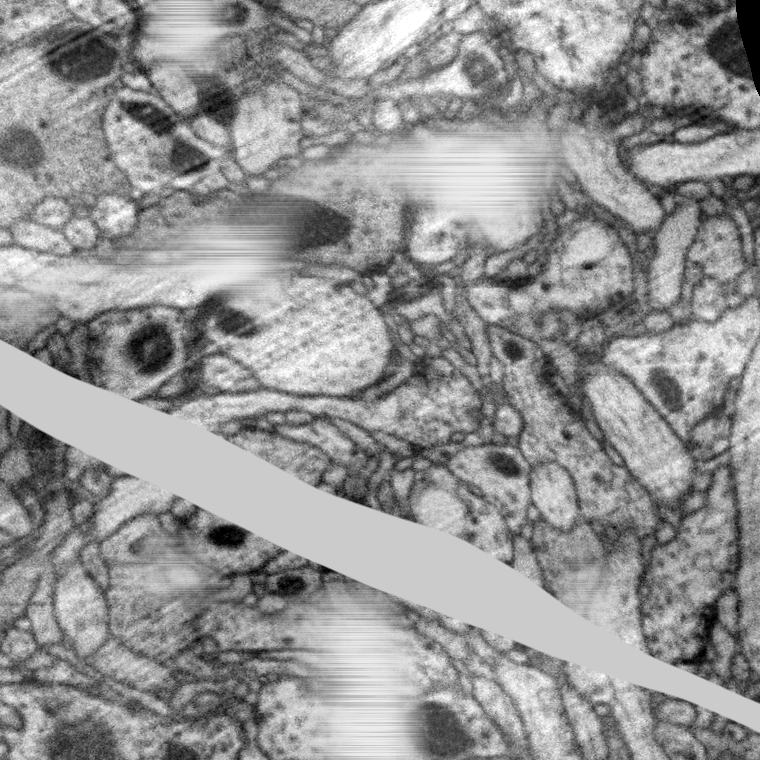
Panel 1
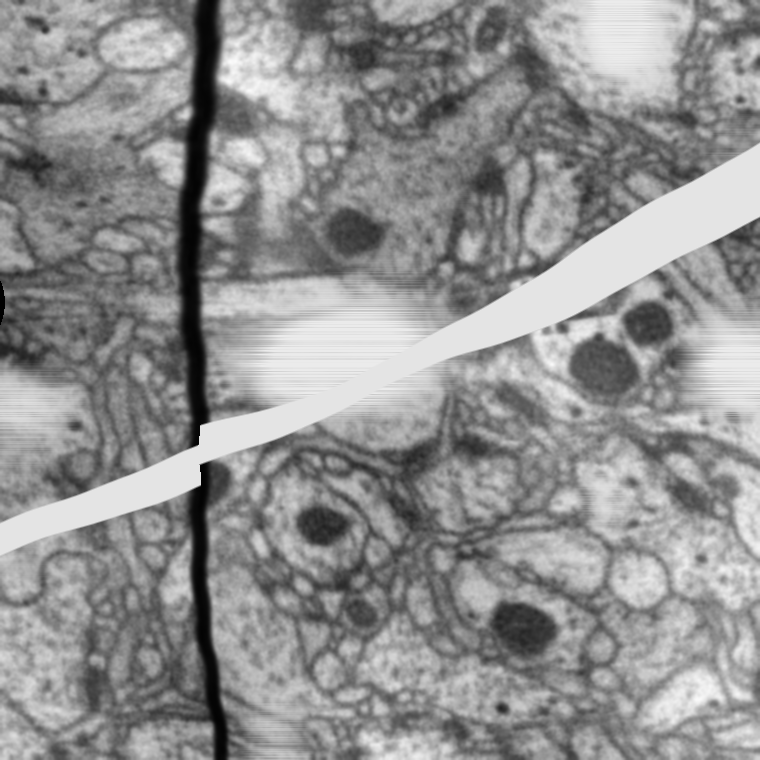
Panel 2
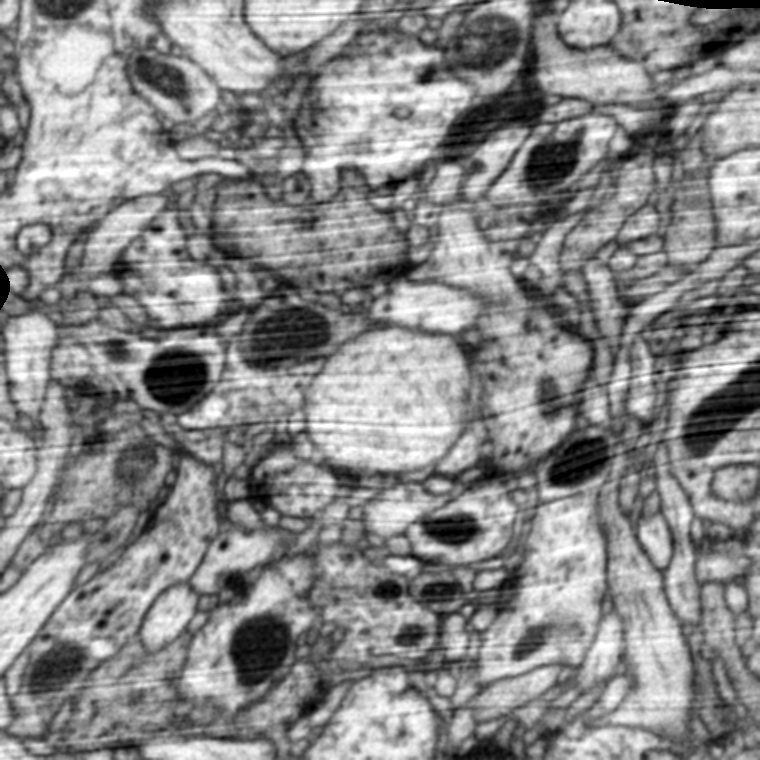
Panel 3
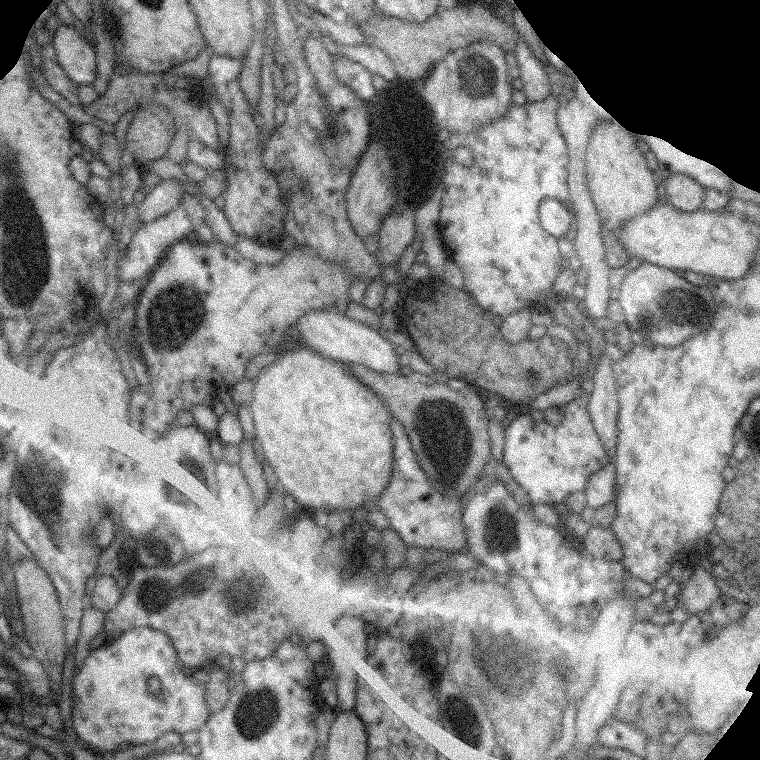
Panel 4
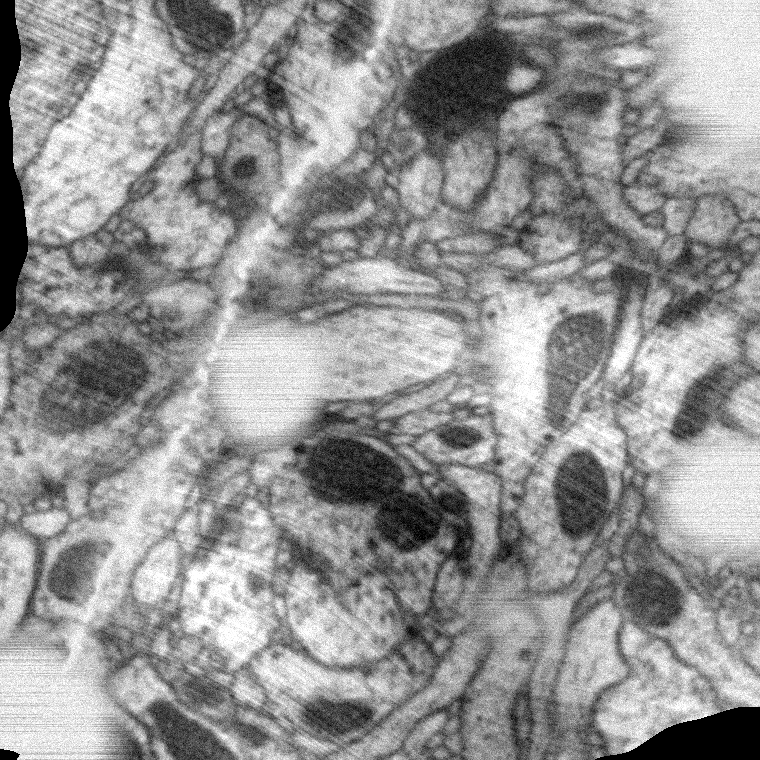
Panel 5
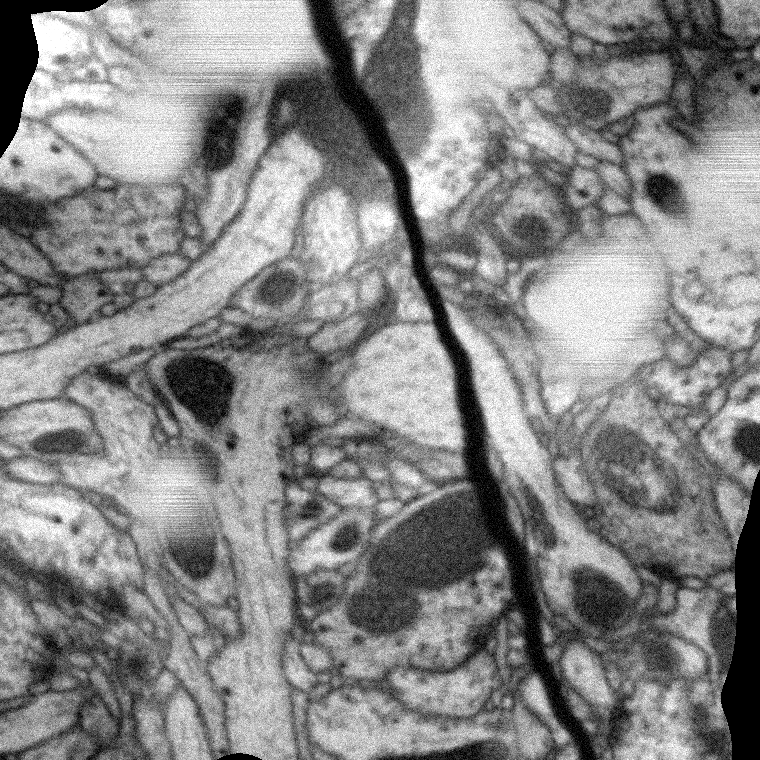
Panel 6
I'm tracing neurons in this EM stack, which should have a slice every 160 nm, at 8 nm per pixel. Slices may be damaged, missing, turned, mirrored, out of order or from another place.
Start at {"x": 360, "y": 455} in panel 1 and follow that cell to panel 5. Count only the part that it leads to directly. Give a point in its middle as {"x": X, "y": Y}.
{"x": 416, "y": 423}

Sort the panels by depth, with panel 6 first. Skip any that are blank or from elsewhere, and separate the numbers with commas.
6, 5, 4, 3, 2, 1

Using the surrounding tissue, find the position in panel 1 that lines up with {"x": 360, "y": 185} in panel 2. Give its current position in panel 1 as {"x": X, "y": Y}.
{"x": 324, "y": 186}

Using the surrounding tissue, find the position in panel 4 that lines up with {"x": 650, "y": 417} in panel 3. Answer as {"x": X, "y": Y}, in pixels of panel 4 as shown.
{"x": 81, "y": 271}

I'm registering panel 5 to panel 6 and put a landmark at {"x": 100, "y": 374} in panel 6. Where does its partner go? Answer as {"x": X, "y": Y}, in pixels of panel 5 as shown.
{"x": 686, "y": 327}

